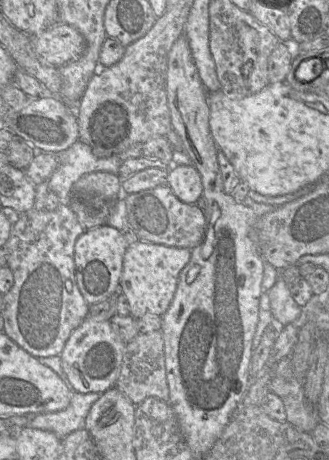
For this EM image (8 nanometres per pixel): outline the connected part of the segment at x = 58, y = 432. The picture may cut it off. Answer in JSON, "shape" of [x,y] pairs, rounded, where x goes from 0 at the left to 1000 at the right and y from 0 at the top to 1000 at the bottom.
{"shape":[[[219,852],[207,885],[188,893],[109,900],[85,920],[106,933],[152,937],[182,957],[225,937],[258,930],[258,913],[277,883],[313,854]]]}

